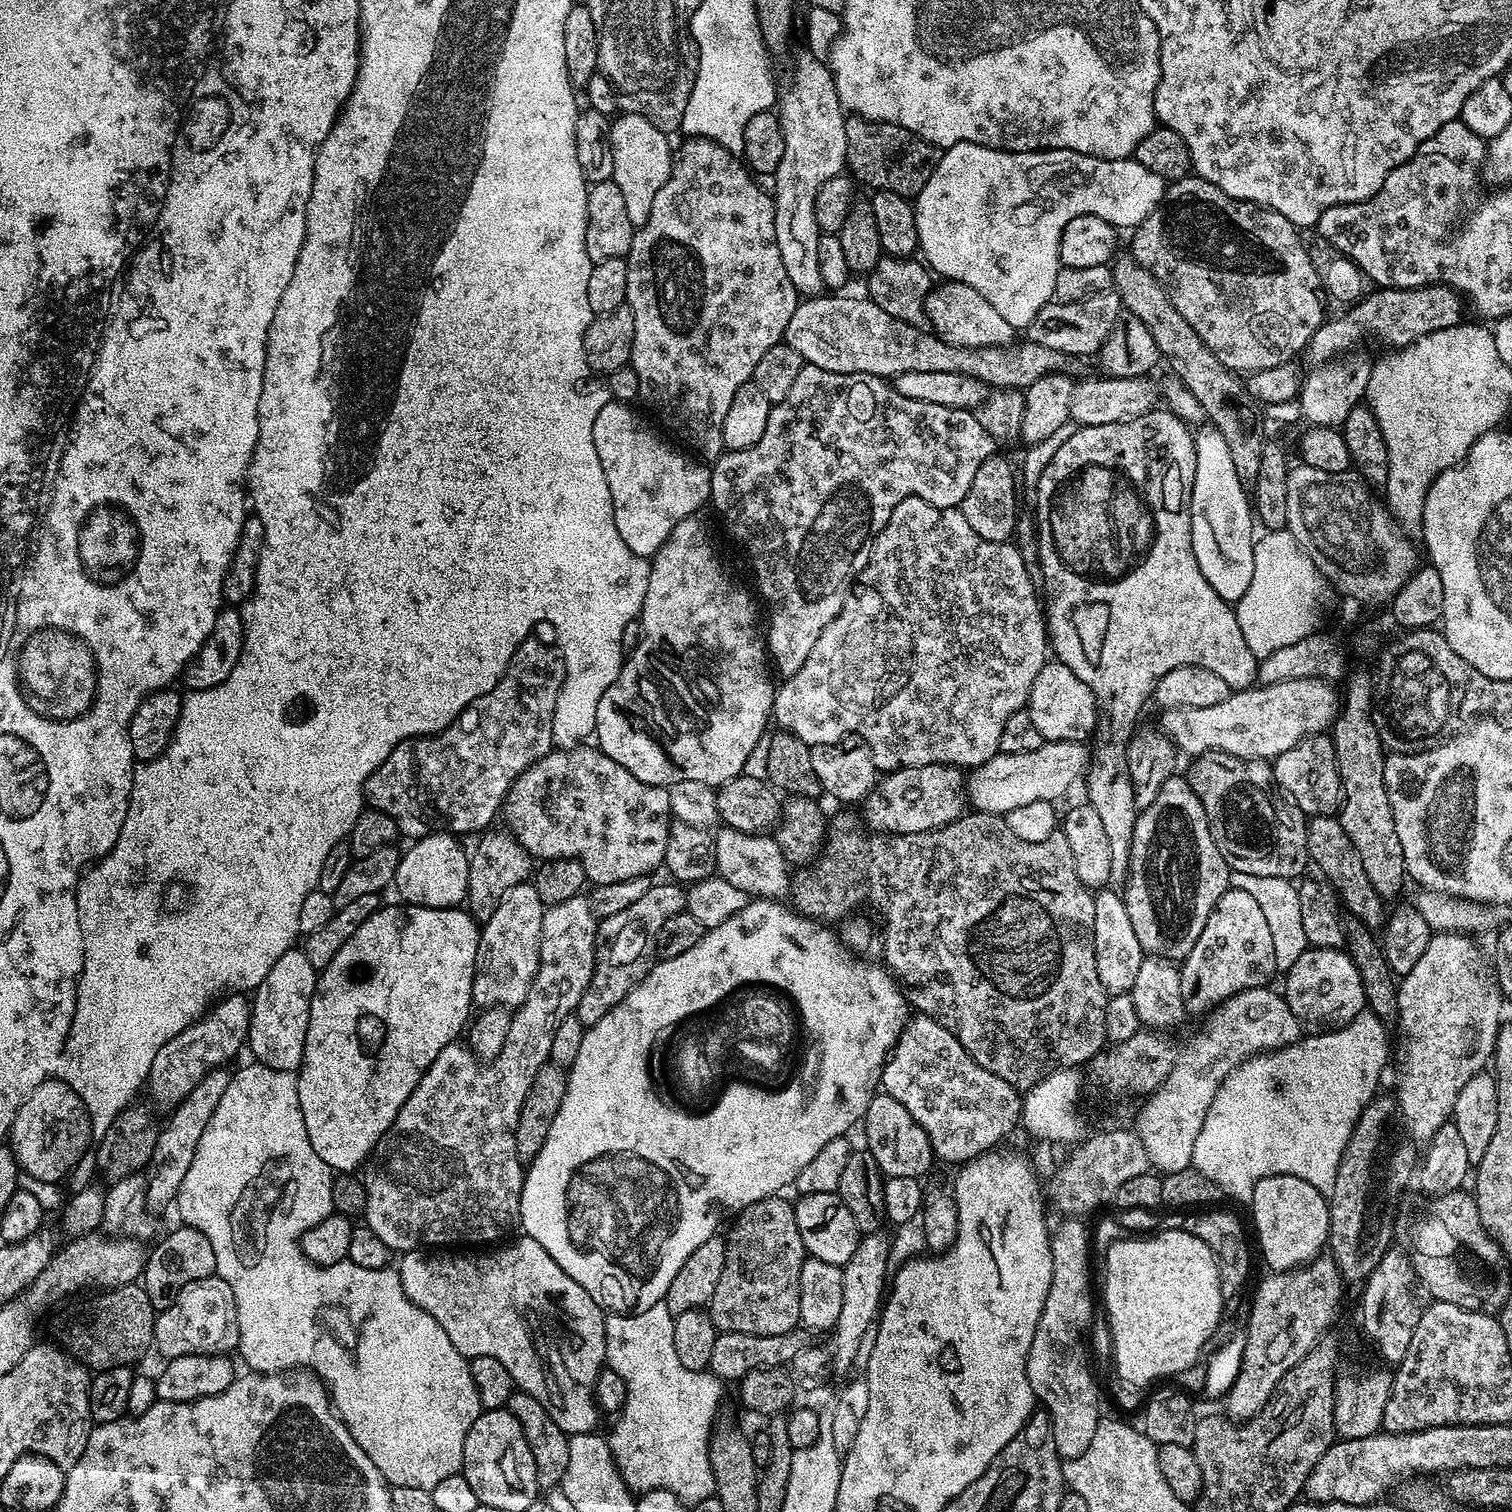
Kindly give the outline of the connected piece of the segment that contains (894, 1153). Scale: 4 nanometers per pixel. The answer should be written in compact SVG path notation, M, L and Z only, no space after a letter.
M877 1094L872 1097L862 1121L863 1128L864 1140L868 1143L865 1144L866 1151L876 1159L885 1177L920 1178L923 1177L923 1172L930 1171L932 1164L934 1165L932 1147L926 1138L926 1130L922 1130L922 1126L918 1126L918 1122L910 1118L910 1110L906 1110L906 1106L902 1106L902 1102L898 1102L893 1096Z

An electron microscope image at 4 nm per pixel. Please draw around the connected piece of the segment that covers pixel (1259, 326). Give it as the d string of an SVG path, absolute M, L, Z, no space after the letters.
M1189 174L1171 181L1159 206L1136 225L1131 236L1132 259L1154 274L1178 314L1190 322L1218 362L1236 374L1251 374L1289 363L1295 352L1303 353L1309 347L1312 336L1326 320L1320 301L1320 276L1309 245L1307 248L1300 237L1301 229L1272 208L1235 200L1201 176Z

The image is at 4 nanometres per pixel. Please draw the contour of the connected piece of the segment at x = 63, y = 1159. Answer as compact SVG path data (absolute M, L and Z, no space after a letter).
M60 1078L44 1080L30 1093L10 1129L10 1147L17 1165L44 1184L58 1183L83 1158L91 1140L88 1111L78 1094Z

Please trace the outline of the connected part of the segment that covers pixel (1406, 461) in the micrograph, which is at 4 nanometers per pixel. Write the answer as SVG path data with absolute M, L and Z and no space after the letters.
M1469 322L1428 333L1418 337L1412 344L1389 352L1385 360L1377 359L1373 363L1366 404L1371 408L1374 418L1378 418L1378 426L1382 426L1388 447L1387 507L1401 529L1419 529L1425 523L1425 504L1435 481L1444 472L1467 460L1468 451L1476 445L1472 438L1481 440L1490 431L1488 420L1482 420L1482 414L1474 414L1478 404L1470 400L1474 400L1476 394L1482 394L1482 364L1501 364L1502 358L1498 354L1493 329Z

